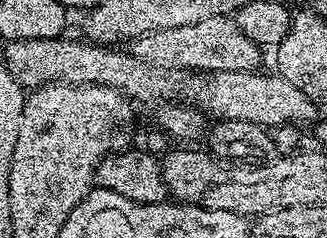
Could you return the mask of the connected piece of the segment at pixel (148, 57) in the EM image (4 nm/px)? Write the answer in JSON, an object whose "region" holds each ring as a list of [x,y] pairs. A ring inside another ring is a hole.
{"region":[[[227,16],[148,32],[131,44],[132,56],[153,68],[184,68],[195,72],[256,72],[262,67],[261,52],[262,45],[247,38],[247,34],[239,30],[236,19]]]}

